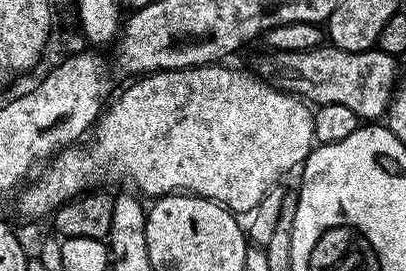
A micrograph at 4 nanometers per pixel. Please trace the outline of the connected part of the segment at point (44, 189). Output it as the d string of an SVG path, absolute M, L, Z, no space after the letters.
M212 64L193 66L190 70L160 70L132 81L135 83L115 103L112 101L106 113L95 123L95 143L88 150L63 150L50 159L48 170L43 175L40 173L18 191L20 212L27 218L43 218L47 213L48 217L63 203L90 191L94 187L91 185L95 182L95 170L105 169L107 161L131 173L140 191L135 190L140 195L186 192L209 198L232 212L254 211L261 196L280 181L282 174L289 173L294 166L295 169L302 167L316 141L312 107L304 99L285 90L276 90L271 83L251 74L230 70L227 64Z

